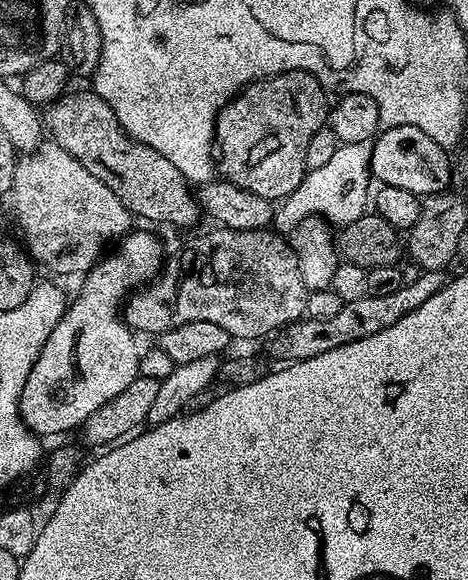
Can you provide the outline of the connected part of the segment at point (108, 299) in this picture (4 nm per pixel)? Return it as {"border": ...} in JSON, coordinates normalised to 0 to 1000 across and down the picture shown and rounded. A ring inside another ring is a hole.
{"border":[[[284,395],[252,414],[244,431],[222,438],[220,445],[186,469],[175,483],[179,488],[169,510],[156,516],[130,553],[122,553],[113,574],[105,574],[105,588],[96,588],[53,657],[53,671],[41,693],[41,717],[68,750],[98,753],[126,750],[132,743],[152,743],[158,736],[160,741],[175,738],[179,726],[199,712],[207,712],[216,698],[241,691],[241,684],[250,684],[259,671],[276,671],[282,657],[299,648],[301,598],[288,593],[291,572],[271,562],[259,531],[282,503],[303,497],[350,459],[348,426],[318,400]]]}

